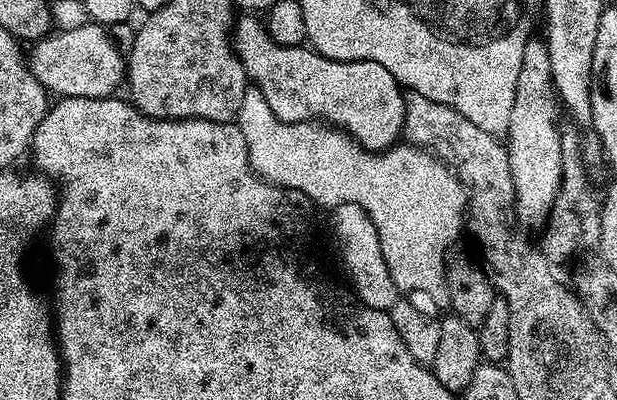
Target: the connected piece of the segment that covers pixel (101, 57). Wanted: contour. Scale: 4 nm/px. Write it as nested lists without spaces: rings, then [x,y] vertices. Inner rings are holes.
[[[85,21],[85,22],[86,23],[80,24],[79,27],[70,27],[67,29],[67,31],[60,32],[59,35],[57,35],[57,33],[51,33],[47,35],[45,39],[37,40],[37,42],[33,44],[34,52],[32,53],[29,52],[28,66],[29,66],[30,72],[36,78],[38,78],[38,80],[40,81],[40,85],[44,85],[46,87],[47,92],[49,92],[51,96],[54,96],[54,97],[92,97],[93,99],[108,99],[108,98],[111,98],[111,96],[113,96],[115,92],[117,92],[114,90],[117,89],[118,82],[120,81],[123,82],[123,79],[126,73],[126,59],[124,58],[123,52],[122,52],[122,55],[120,52],[118,52],[117,45],[119,46],[119,44],[115,42],[115,40],[112,38],[112,35],[111,35],[112,40],[110,40],[110,35],[108,32],[106,32],[109,30],[107,30],[107,28],[103,26],[103,24],[96,23],[93,21]]]

